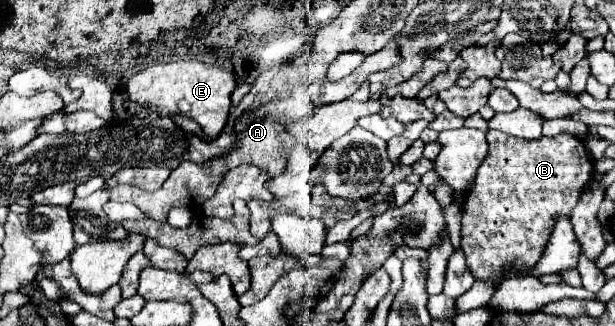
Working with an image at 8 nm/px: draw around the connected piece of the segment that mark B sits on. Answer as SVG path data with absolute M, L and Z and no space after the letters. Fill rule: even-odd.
M488 131L488 155L480 165L474 183L466 191L462 203L462 243L468 269L478 281L502 283L512 275L526 277L530 269L540 261L548 239L554 231L558 215L572 215L574 207L586 189L586 183L594 175L594 161L586 151L580 137L560 133L556 137L520 139L504 135L502 131Z

